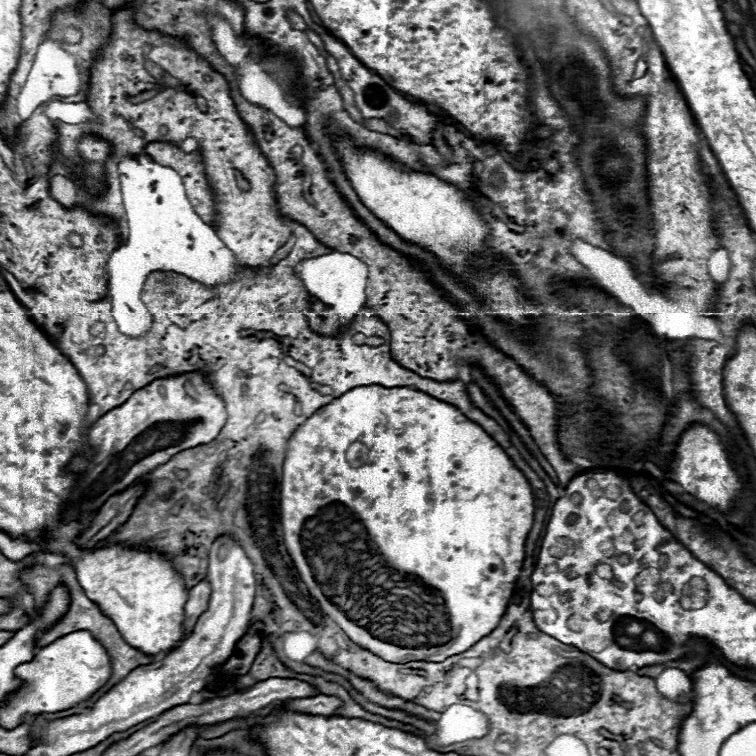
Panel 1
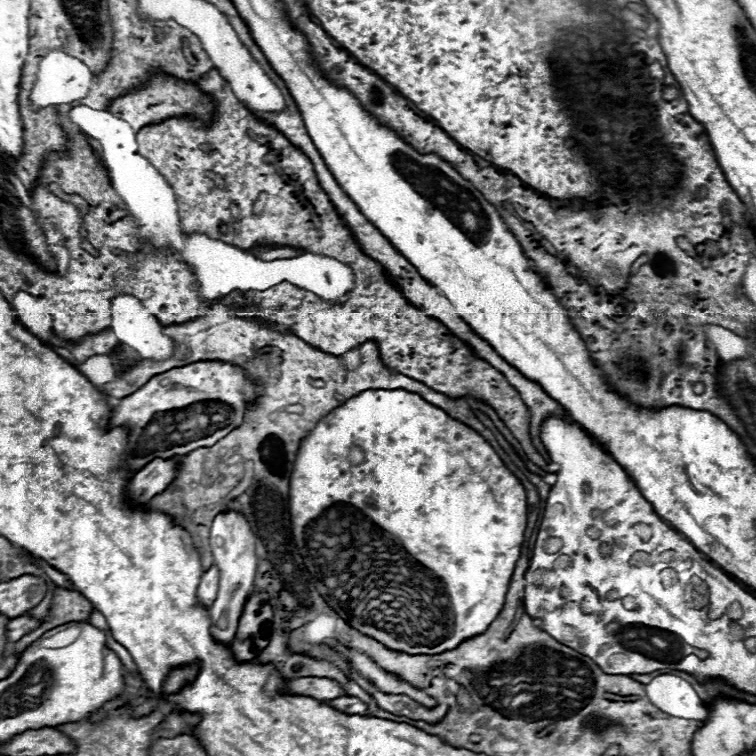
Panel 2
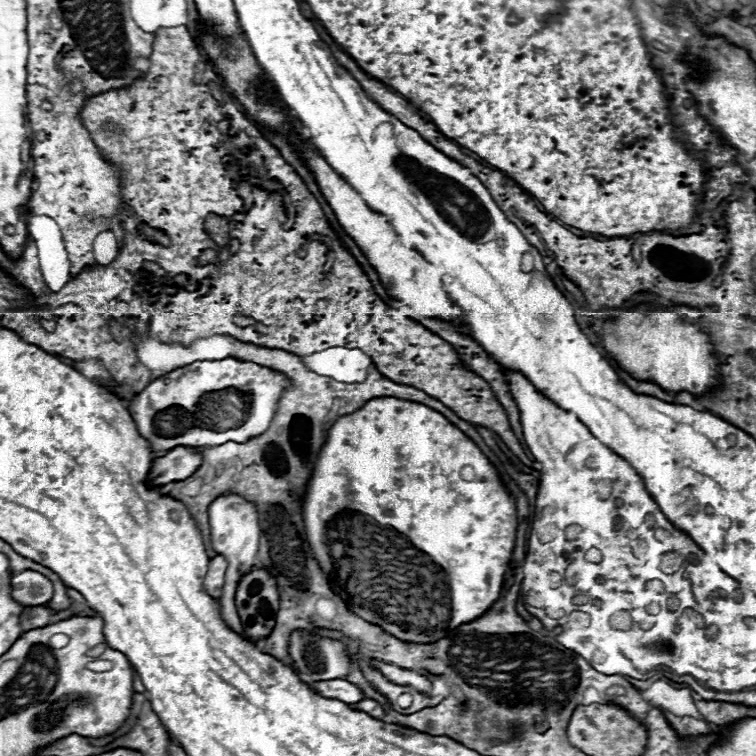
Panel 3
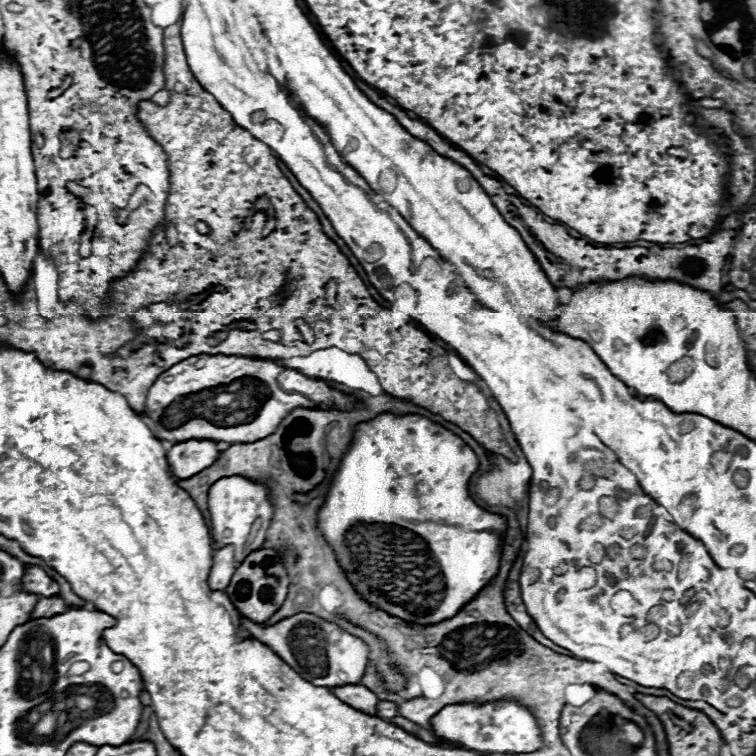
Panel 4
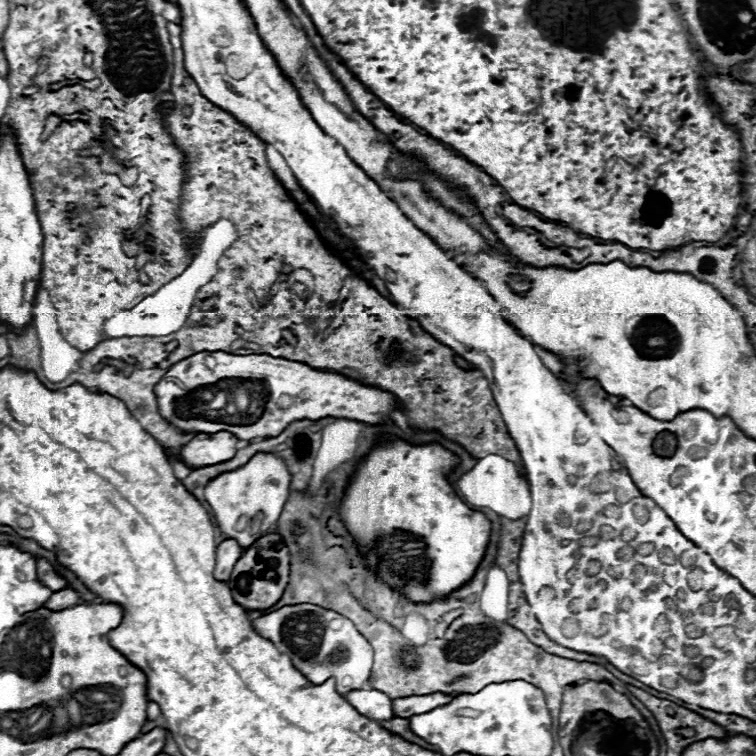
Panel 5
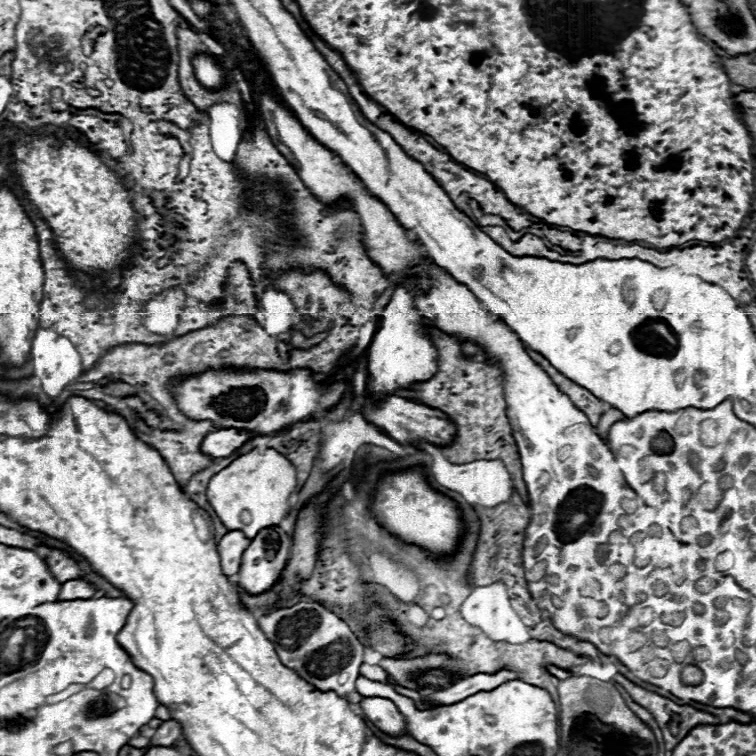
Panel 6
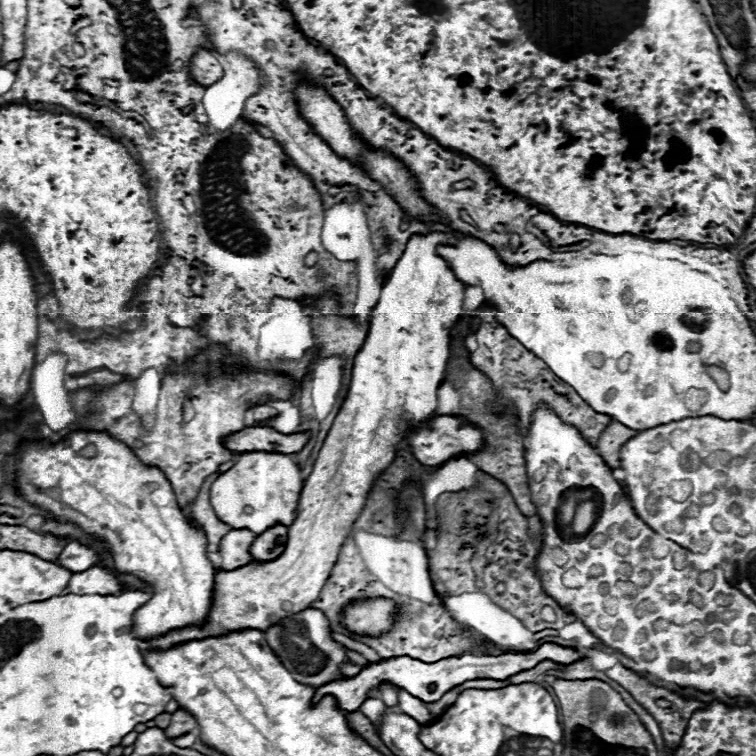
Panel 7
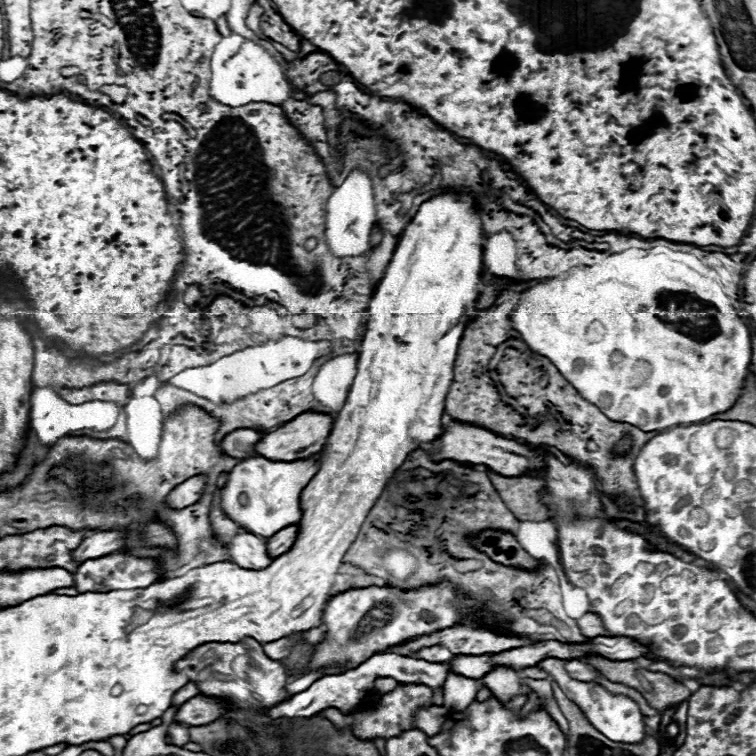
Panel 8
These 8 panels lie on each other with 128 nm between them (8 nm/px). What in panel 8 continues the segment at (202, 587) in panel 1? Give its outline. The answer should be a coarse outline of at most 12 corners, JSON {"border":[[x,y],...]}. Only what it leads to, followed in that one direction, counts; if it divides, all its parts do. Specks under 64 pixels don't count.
{"border":[[252,532],[234,534],[230,562],[248,570],[272,562],[266,542]]}

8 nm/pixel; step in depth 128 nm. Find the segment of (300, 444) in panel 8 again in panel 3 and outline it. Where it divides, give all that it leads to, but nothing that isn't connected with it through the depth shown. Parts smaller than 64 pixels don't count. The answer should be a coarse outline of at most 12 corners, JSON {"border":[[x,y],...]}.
{"border":[[174,448],[154,460],[146,482],[164,486],[192,476],[202,454]]}

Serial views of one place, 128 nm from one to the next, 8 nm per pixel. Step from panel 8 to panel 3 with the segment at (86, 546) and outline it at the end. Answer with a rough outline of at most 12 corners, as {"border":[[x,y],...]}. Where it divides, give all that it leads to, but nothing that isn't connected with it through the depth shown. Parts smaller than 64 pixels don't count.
{"border":[[34,570],[10,578],[22,606],[46,604],[52,582]]}

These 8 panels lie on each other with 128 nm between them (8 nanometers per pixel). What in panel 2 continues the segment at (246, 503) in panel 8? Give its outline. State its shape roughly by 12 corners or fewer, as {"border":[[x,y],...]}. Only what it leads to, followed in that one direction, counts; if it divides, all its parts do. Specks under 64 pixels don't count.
{"border":[[238,512],[210,526],[220,570],[210,634],[230,644],[254,590],[256,538]]}

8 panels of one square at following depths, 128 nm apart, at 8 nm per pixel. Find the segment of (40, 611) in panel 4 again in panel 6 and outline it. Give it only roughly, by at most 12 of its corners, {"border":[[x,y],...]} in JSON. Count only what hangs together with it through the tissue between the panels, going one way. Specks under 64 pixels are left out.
{"border":[[68,580],[58,600],[92,598],[94,588],[84,580]]}

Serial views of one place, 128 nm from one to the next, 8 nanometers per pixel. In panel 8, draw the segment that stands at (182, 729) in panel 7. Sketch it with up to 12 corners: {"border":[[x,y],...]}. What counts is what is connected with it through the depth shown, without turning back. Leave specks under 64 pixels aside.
{"border":[[194,696],[178,708],[174,722],[202,726],[226,710],[218,700]]}

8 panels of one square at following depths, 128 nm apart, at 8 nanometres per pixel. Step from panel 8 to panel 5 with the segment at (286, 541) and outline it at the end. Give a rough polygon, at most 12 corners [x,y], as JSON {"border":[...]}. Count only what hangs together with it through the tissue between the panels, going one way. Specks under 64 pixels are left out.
{"border":[[270,532],[236,562],[232,596],[244,610],[282,598],[288,546]]}

